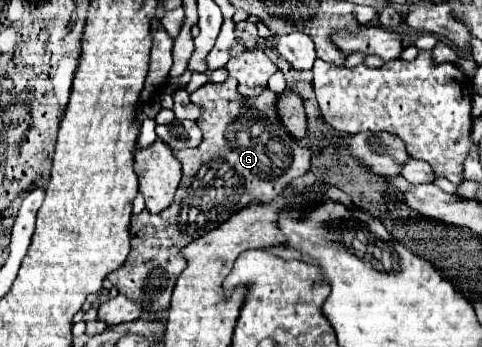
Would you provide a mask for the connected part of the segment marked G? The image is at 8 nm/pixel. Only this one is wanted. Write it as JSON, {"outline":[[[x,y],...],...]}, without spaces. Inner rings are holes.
{"outline":[[[228,77],[224,83],[206,83],[190,95],[202,107],[202,117],[196,123],[204,133],[204,141],[196,149],[176,153],[182,163],[182,181],[172,207],[160,211],[160,217],[148,213],[148,209],[132,215],[132,251],[126,263],[108,275],[118,293],[140,301],[144,311],[164,313],[168,309],[174,283],[186,267],[180,251],[190,241],[216,229],[254,199],[272,201],[310,169],[310,149],[286,133],[276,115],[270,89],[262,93],[262,97],[240,99],[236,79]]]}

